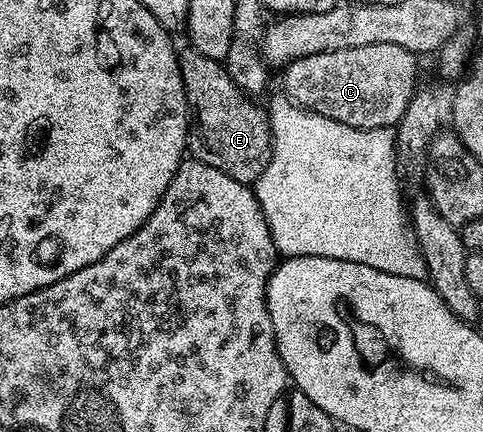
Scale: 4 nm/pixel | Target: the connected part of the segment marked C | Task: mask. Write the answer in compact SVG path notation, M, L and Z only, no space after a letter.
M364 44L360 48L329 50L297 58L288 63L281 71L283 86L281 89L297 106L316 112L320 116L328 116L340 124L348 124L357 130L371 130L385 126L394 128L404 116L419 85L418 62L419 59L412 51L400 48L400 44Z

